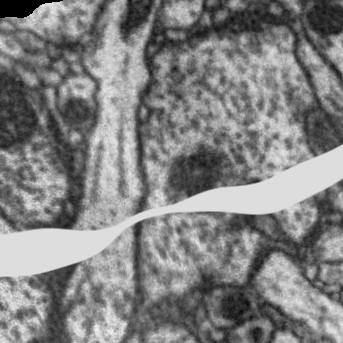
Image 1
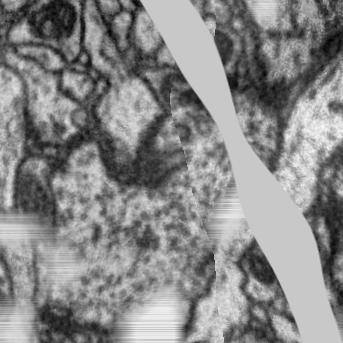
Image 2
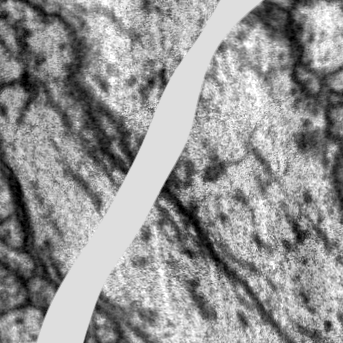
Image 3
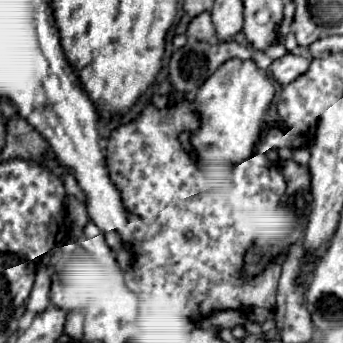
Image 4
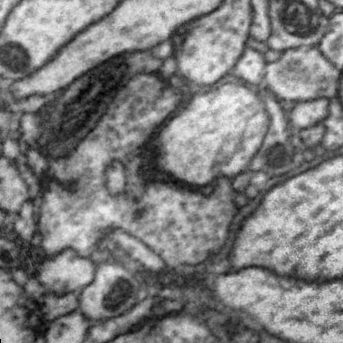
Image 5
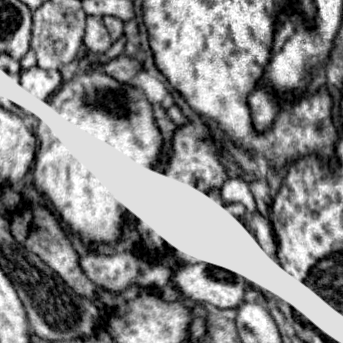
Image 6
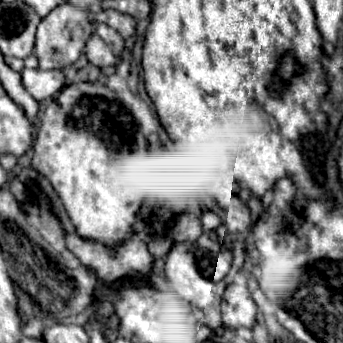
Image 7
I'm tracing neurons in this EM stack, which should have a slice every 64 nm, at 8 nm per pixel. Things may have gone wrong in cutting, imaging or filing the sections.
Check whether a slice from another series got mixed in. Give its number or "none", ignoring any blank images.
3

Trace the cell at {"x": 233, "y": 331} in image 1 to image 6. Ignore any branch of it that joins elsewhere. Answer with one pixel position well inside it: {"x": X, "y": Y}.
{"x": 114, "y": 26}

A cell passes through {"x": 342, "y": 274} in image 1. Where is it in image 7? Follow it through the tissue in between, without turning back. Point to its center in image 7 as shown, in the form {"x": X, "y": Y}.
{"x": 42, "y": 85}

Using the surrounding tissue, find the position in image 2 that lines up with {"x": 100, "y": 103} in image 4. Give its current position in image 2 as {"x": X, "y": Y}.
{"x": 292, "y": 99}

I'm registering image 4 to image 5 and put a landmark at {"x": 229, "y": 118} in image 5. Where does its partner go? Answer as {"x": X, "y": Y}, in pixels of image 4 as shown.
{"x": 242, "y": 100}

